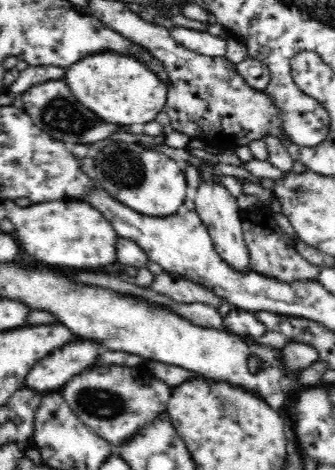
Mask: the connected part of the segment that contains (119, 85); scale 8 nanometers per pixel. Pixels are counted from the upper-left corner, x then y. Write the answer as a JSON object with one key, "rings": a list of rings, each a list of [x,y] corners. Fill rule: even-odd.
{"rings":[[[103,51],[90,54],[65,69],[63,80],[75,98],[105,122],[140,128],[165,110],[167,85],[135,55]]]}

